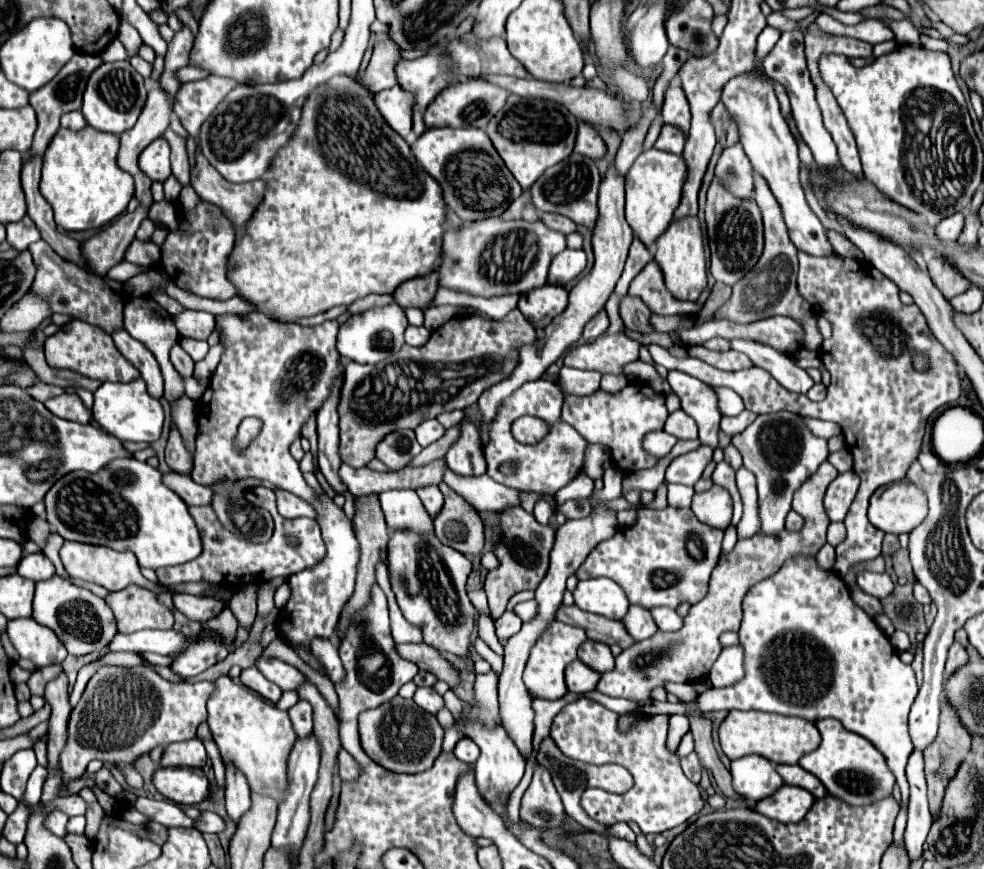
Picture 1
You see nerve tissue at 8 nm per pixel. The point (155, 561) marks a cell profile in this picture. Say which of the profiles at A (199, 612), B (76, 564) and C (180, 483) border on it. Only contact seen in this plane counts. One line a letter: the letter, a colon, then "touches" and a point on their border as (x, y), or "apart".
A: apart
B: touches (108, 547)
C: touches (174, 491)

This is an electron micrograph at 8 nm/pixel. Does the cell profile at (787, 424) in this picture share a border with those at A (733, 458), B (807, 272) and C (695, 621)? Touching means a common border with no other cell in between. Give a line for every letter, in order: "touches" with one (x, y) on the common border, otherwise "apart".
A: touches (739, 453)
B: touches (780, 411)
C: touches (804, 481)

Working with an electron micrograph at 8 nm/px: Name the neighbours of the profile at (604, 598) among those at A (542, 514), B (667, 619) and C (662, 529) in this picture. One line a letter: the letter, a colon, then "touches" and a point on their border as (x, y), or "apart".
A: apart
B: apart
C: touches (614, 581)

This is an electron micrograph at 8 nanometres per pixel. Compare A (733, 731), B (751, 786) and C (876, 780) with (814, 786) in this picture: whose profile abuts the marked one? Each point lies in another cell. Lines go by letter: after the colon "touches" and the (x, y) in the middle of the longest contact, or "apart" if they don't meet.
A: touches (787, 763)
B: touches (779, 774)
C: touches (814, 775)

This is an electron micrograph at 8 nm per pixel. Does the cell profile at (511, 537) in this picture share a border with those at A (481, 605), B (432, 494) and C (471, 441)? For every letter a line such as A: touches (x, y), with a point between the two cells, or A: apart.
A: touches (487, 601)
B: apart
C: apart

